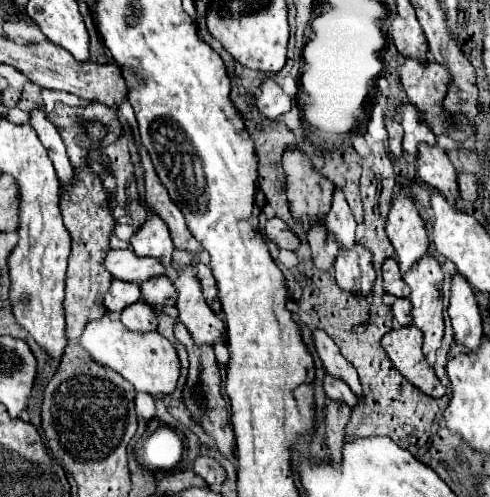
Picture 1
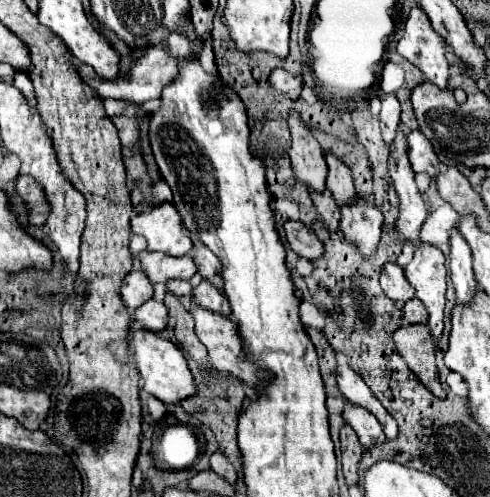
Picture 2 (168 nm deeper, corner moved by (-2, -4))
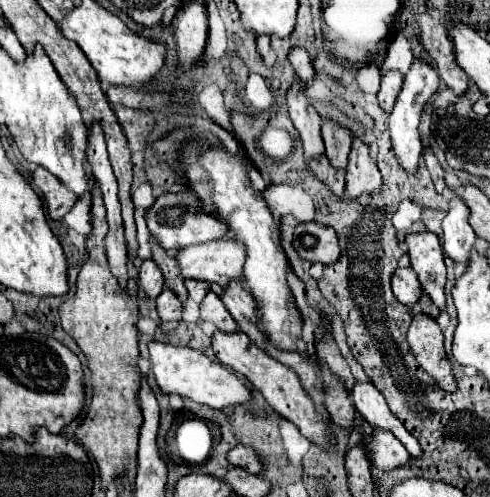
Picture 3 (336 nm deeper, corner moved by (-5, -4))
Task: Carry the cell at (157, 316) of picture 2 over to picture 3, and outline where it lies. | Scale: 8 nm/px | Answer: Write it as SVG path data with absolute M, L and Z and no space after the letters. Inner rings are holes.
M165 289L159 297L157 297L157 313L161 317L163 323L175 323L175 321L181 321L181 301L177 299L175 291L171 289Z

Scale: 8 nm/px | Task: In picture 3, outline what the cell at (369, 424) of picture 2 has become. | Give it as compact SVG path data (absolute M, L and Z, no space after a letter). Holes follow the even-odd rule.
M375 429L373 439L365 437L365 443L369 443L371 461L379 471L393 471L411 461L411 455L403 447L403 443L397 441L389 431Z

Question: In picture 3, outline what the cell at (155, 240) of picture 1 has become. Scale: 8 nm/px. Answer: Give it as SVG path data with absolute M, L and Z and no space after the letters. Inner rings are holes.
M191 191L165 193L165 195L157 197L155 205L147 211L147 225L149 225L149 231L153 235L157 235L157 239L161 241L161 245L167 251L181 251L189 245L203 243L209 239L223 239L229 231L221 219L217 219L201 209L199 199Z

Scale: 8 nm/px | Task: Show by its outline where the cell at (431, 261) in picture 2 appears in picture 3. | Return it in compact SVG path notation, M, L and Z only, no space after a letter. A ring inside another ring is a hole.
M431 231L409 233L407 235L411 267L417 273L423 291L433 299L439 309L445 309L445 263L439 237Z

